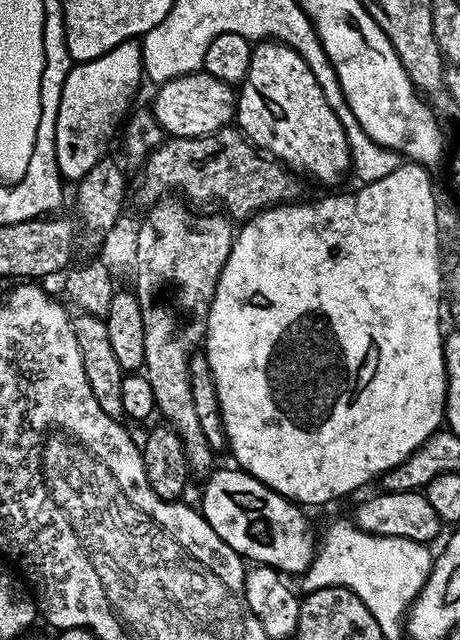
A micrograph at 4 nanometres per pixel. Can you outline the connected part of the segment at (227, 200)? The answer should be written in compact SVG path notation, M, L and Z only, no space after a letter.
M235 126L218 128L208 136L164 139L158 148L152 150L141 171L143 192L150 198L166 197L170 188L176 188L192 200L192 205L220 204L227 208L223 210L235 222L249 220L264 208L289 204L296 199L296 177L292 169L266 151L256 148Z

